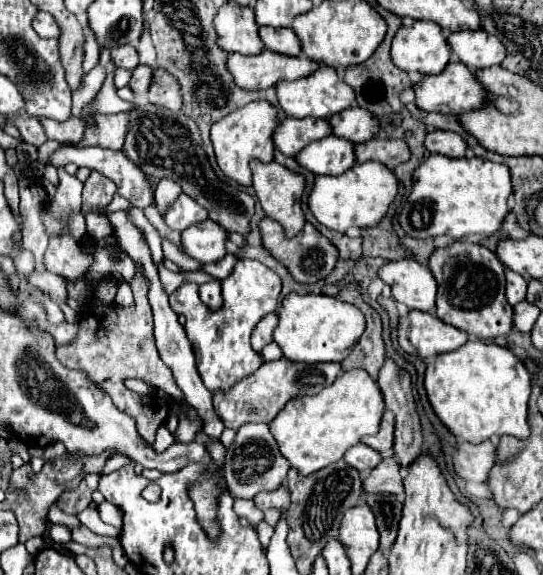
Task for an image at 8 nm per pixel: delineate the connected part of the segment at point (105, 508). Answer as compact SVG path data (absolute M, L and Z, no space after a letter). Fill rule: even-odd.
M103 501L103 503L99 505L99 517L101 517L105 523L121 525L121 513L119 513L119 509L117 509L113 503L109 503L109 501Z

